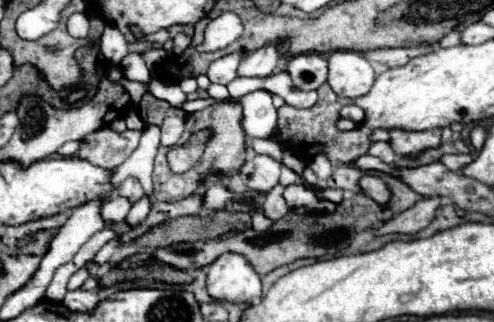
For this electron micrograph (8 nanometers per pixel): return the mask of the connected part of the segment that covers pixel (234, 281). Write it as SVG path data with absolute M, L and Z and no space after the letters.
M225 253L207 271L207 291L215 301L257 303L261 299L261 277L245 257Z

